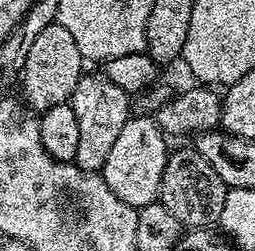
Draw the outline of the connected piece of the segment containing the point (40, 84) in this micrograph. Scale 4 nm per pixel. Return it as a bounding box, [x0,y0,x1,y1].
[20,23,84,111]

